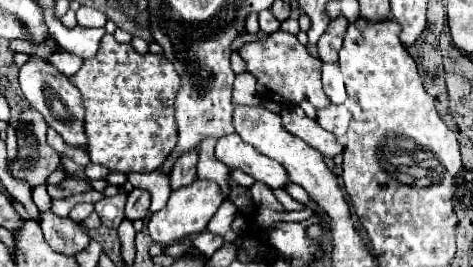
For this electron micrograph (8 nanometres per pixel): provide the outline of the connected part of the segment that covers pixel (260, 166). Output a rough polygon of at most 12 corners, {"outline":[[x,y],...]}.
{"outline":[[236,133],[218,139],[216,157],[272,189],[290,179],[272,161],[240,141]]}

